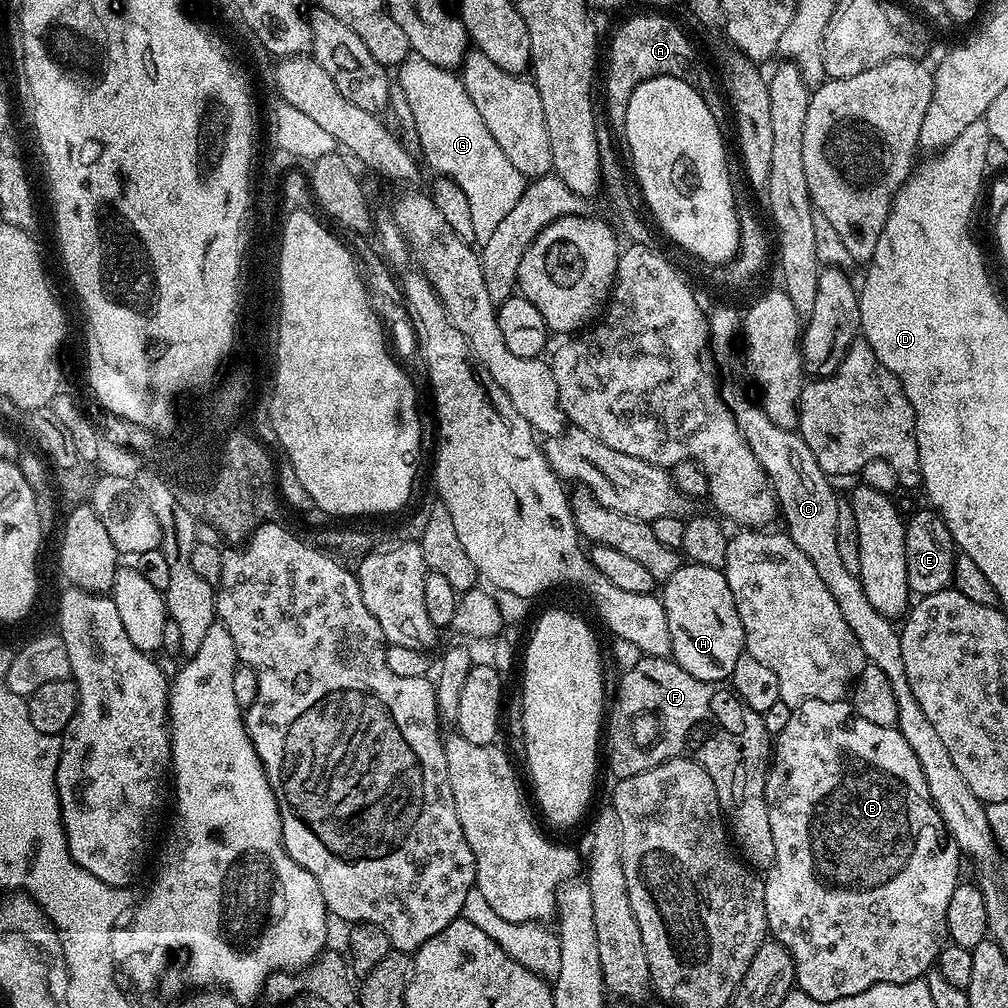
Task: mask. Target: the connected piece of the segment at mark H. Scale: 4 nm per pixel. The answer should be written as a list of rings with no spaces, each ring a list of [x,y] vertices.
[[[681,563],[668,580],[663,581],[662,599],[666,610],[666,622],[670,622],[671,659],[675,660],[686,674],[694,674],[699,680],[715,680],[724,682],[729,679],[738,658],[745,655],[744,631],[742,618],[738,618],[738,606],[734,602],[734,594],[726,582],[723,571],[710,566]]]

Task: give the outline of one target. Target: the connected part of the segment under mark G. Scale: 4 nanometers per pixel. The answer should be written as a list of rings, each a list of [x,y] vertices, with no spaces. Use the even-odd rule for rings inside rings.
[[[410,54],[398,65],[398,72],[400,92],[408,103],[412,124],[416,127],[416,140],[424,151],[423,163],[428,163],[436,176],[450,178],[462,189],[462,194],[466,194],[476,244],[483,246],[490,242],[502,218],[510,214],[514,202],[522,198],[526,178],[510,163],[510,158],[502,154],[502,146],[498,146],[490,130],[486,130],[482,114],[478,114],[474,102],[470,102],[470,94],[466,94],[466,86],[455,71],[434,66],[434,62]]]

